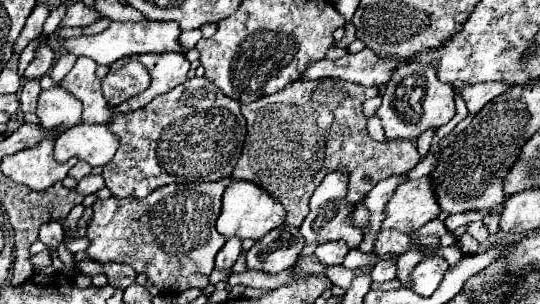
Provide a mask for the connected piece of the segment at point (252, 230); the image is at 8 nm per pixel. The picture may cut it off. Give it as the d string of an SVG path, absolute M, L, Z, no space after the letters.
M231 178L231 184L223 192L221 200L221 214L217 218L217 230L229 238L229 236L239 236L239 238L253 238L259 240L263 234L269 230L281 226L285 220L285 210L279 204L277 198L273 198L269 192L259 188L253 182L247 180L235 180Z

